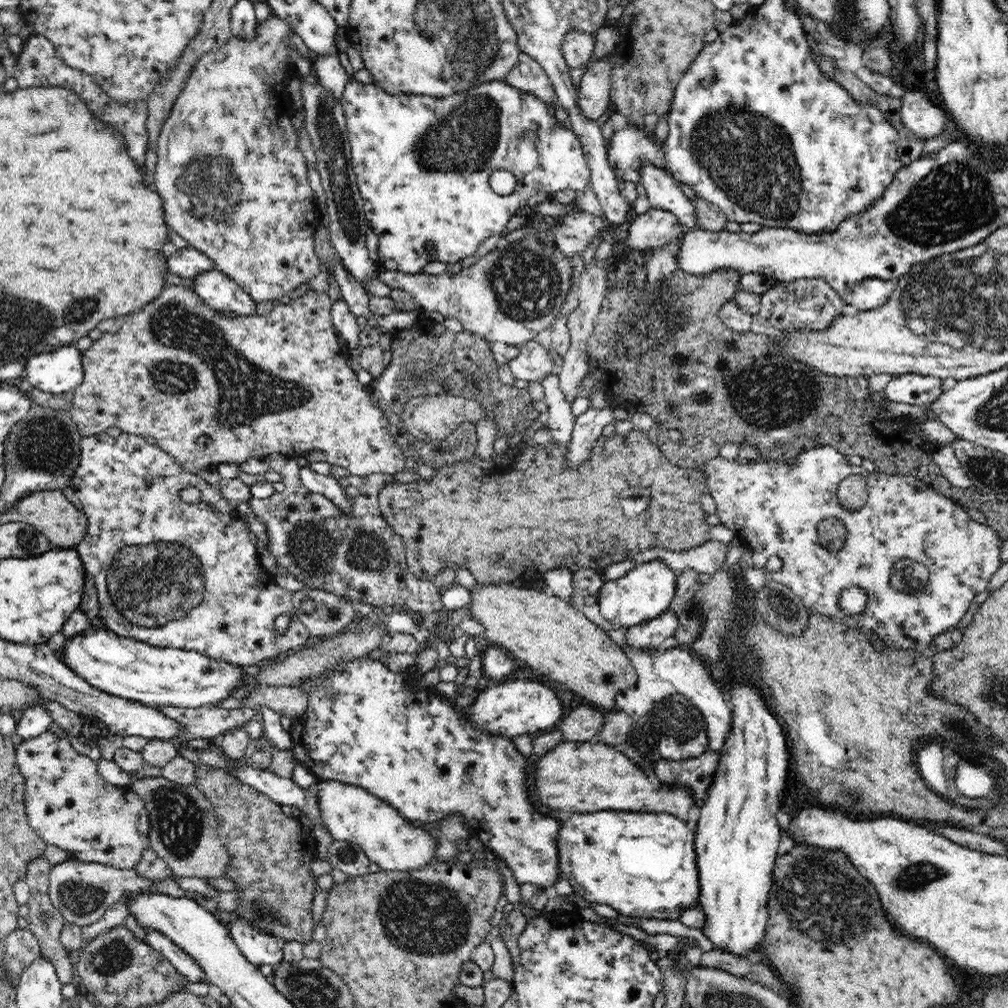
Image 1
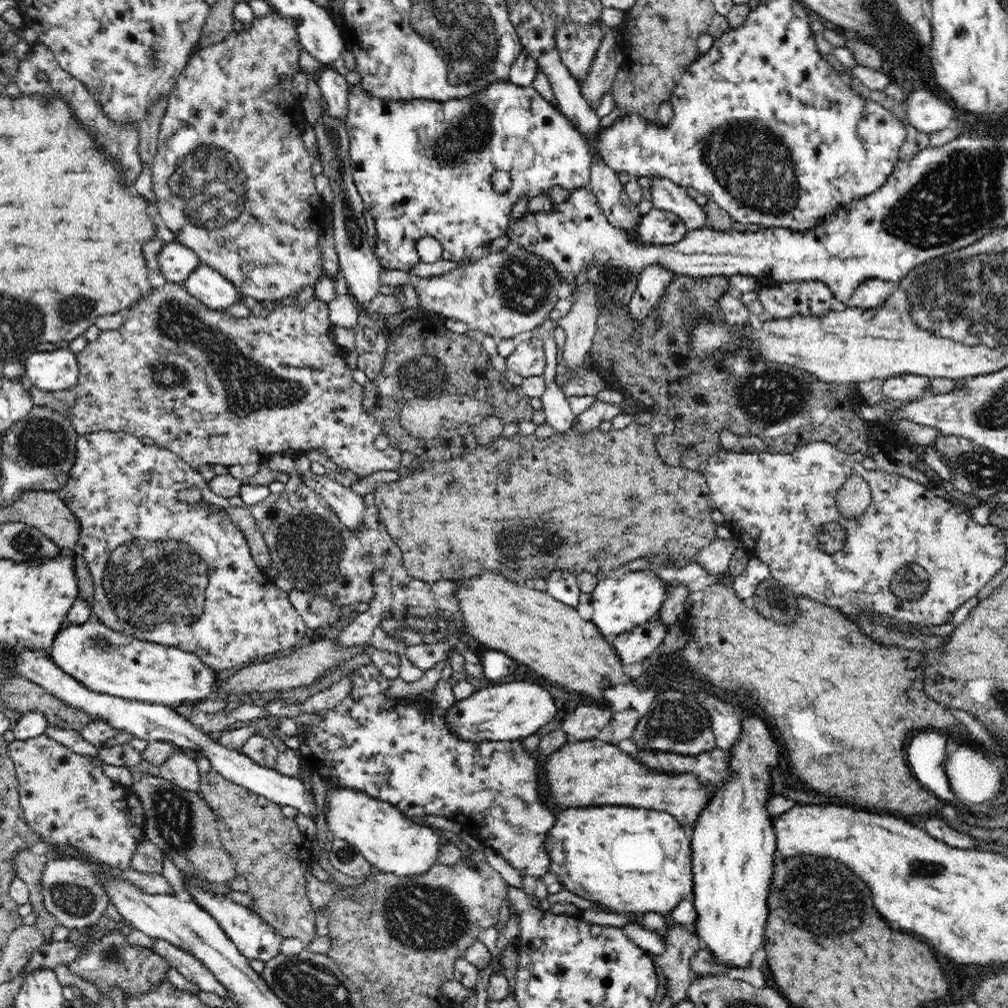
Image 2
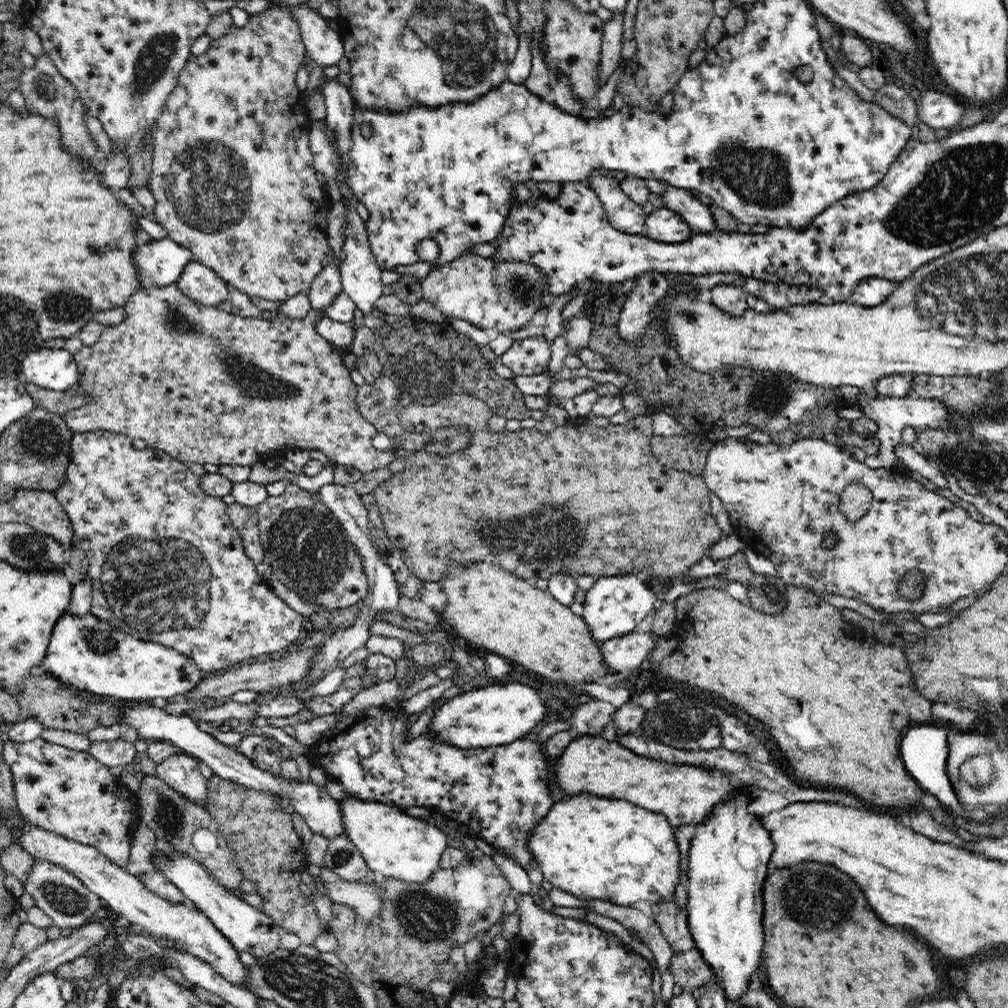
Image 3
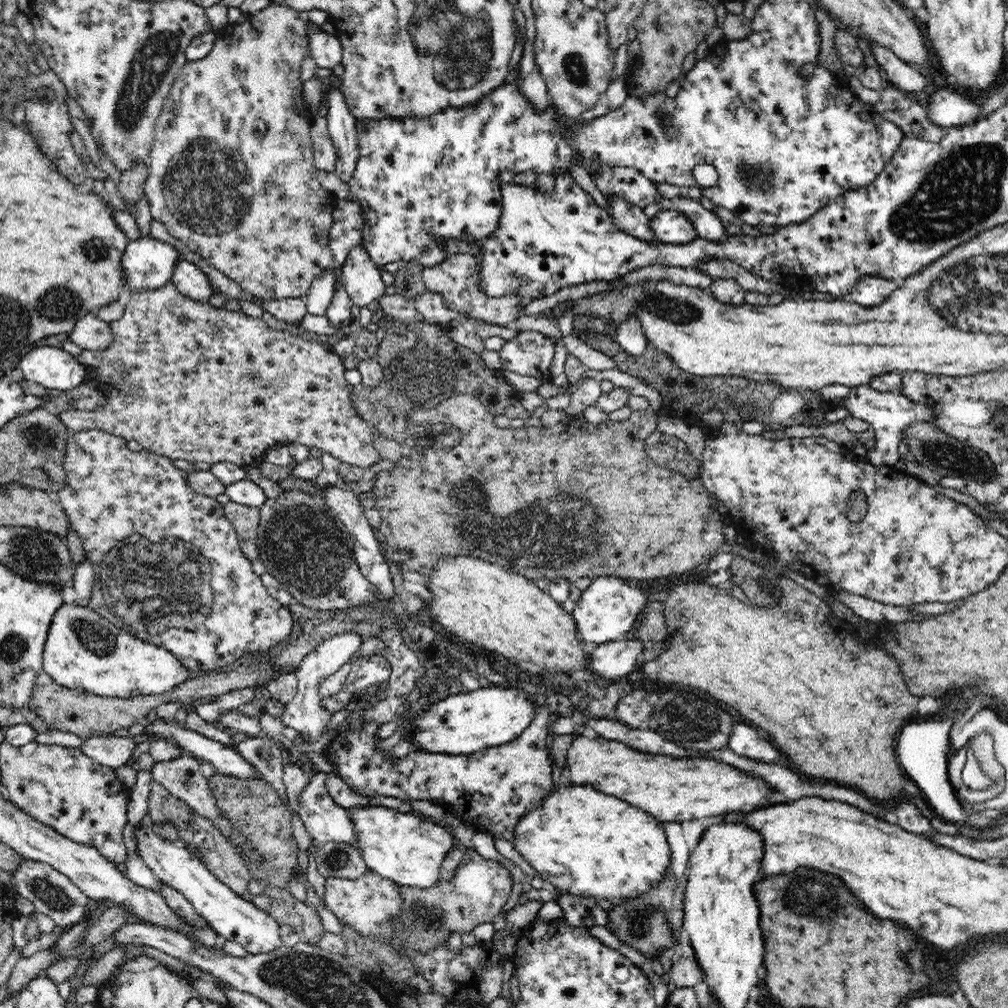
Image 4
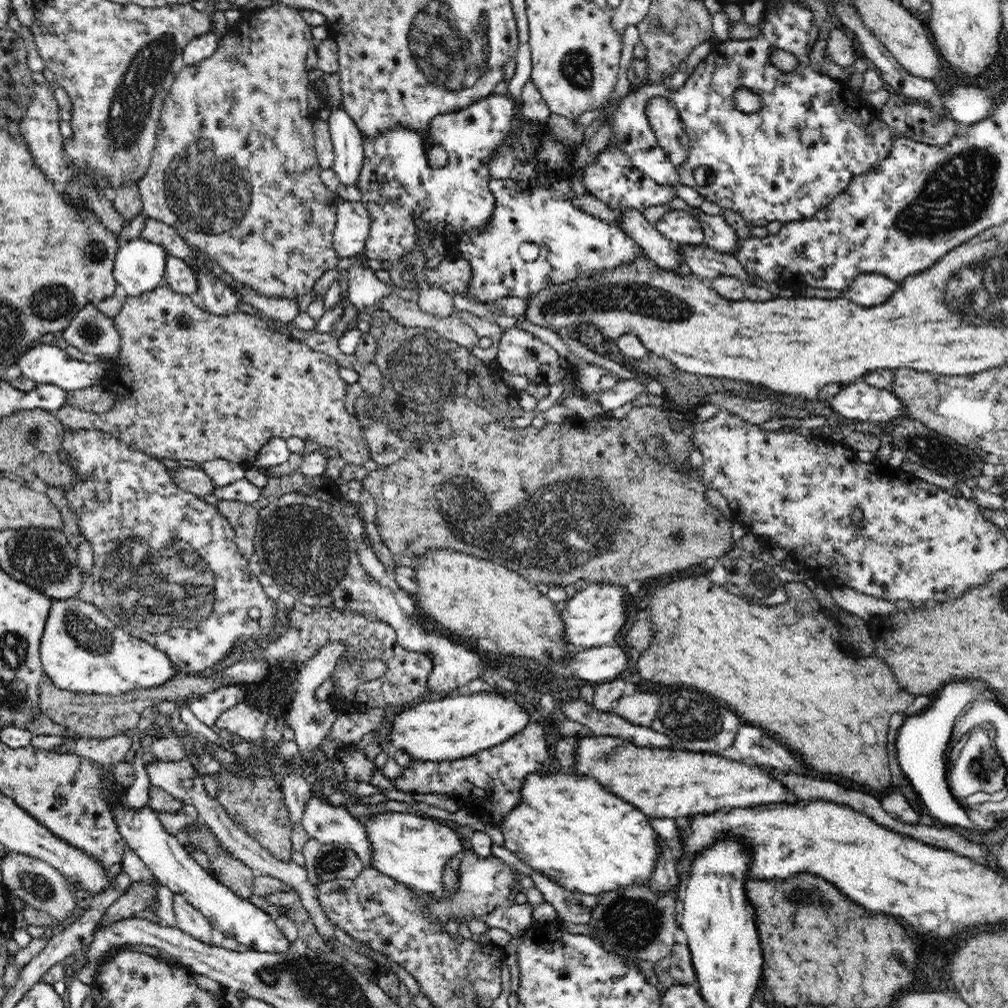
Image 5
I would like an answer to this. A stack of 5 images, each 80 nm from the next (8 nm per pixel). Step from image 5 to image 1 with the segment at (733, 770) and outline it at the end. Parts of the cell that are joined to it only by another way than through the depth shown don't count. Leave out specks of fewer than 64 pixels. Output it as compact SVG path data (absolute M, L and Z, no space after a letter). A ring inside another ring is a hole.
M600 740L583 743L562 741L536 762L536 794L538 800L550 808L570 814L598 811L665 812L686 822L690 818L690 808L694 808L694 794L687 788L671 788L646 775L640 767L632 763L624 753L616 751Z

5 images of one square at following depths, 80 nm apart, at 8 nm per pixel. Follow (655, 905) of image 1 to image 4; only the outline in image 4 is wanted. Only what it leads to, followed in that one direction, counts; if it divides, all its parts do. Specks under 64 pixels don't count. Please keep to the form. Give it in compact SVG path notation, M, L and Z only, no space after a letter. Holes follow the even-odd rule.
M561 781L538 810L532 810L520 820L513 847L549 887L576 896L628 900L650 892L670 872L671 852L662 823L643 808L615 796L605 795L592 787L565 788Z

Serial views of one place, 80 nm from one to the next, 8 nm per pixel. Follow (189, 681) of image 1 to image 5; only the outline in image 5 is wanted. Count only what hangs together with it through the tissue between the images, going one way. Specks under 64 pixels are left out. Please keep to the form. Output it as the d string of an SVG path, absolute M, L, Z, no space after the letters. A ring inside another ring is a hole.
M54 600L40 644L43 671L62 690L122 695L139 688L162 687L180 671L168 654L118 628L91 602Z

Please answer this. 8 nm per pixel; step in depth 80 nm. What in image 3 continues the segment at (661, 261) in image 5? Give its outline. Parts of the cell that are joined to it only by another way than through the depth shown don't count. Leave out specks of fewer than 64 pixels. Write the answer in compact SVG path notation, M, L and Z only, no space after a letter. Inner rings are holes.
M604 169L591 173L591 187L607 212L609 222L620 232L644 235L646 213L620 188L620 177Z

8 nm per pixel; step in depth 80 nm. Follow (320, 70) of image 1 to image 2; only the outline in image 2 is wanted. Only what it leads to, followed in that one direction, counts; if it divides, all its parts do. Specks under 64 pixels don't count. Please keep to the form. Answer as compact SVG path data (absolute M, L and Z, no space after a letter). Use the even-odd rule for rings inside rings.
M326 65L317 73L315 80L324 97L327 98L330 113L336 117L342 117L346 121L350 88L350 85L346 82L346 77L336 72L332 65Z

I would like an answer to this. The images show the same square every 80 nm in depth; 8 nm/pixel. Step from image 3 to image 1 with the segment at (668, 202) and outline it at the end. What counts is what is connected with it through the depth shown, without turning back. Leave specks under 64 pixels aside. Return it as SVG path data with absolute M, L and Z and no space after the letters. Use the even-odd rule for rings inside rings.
M642 165L638 172L652 208L672 212L687 230L696 227L694 203L684 195L674 177L652 165Z

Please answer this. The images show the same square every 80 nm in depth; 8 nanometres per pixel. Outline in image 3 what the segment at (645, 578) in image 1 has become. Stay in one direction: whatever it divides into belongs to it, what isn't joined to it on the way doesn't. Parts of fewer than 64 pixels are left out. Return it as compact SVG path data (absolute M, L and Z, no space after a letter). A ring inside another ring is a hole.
M634 574L600 577L586 591L581 616L596 641L608 641L617 636L626 636L635 630L634 624L639 626L638 622L648 621L648 614L654 610L656 600L656 596L644 590L642 582Z

